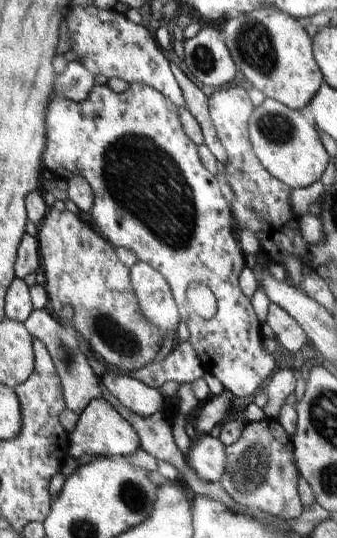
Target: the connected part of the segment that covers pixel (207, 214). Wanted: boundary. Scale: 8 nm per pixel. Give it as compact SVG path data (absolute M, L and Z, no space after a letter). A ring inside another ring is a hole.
M133 82L123 93L115 93L107 84L93 86L89 97L82 102L74 102L66 100L59 96L51 95L53 101L49 103L46 111L45 122L45 149L42 155L42 165L47 168L57 179L68 180L71 176L81 176L89 185L94 193L94 206L90 211L93 221L95 221L95 229L103 238L113 244L115 248L125 247L131 249L137 256L138 261L142 261L154 267L161 275L168 281L172 294L174 295L175 303L180 313L181 321L185 322L189 331L190 337L188 341L194 347L197 355L205 369L205 371L212 373L221 381L225 388L234 395L234 397L249 397L255 391L261 391L265 384L269 381L271 373L275 371L275 360L272 354L263 351L260 341L263 339L261 333L261 323L255 315L251 300L243 295L240 288L239 276L241 270L245 268L245 254L239 247L237 239L237 227L235 225L234 217L230 208L230 203L223 197L218 184L218 179L211 174L199 160L197 154L197 145L185 135L183 127L179 122L178 107L167 99L160 91L153 89L151 86ZM190 283L205 284L216 297L216 312L211 319L199 318L197 313L192 310L187 292Z

